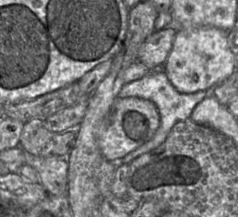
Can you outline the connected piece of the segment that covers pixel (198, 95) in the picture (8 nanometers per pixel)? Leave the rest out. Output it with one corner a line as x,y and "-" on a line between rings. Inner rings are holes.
153,70
138,80
124,84
118,94
118,97
138,97
153,102
159,112
160,124
155,134
149,141
128,153
119,161
119,163
130,164
137,157
152,151
161,145
165,141
172,127
179,121
189,119
196,105
203,101
203,99
205,99
207,96
207,91
198,91
188,94
180,93
172,85
163,70

